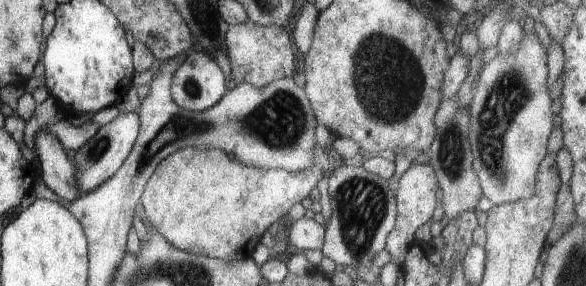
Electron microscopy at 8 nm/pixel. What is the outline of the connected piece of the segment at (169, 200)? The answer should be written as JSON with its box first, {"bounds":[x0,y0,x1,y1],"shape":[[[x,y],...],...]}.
{"bounds":[139,147,322,261],"shape":[[[184,147],[167,154],[157,165],[144,185],[139,202],[147,217],[147,224],[178,250],[211,259],[237,261],[248,258],[260,238],[278,218],[285,216],[296,202],[307,202],[308,192],[322,176],[322,169],[312,165],[306,171],[289,173],[282,169],[259,169],[228,158],[219,149]]]}

